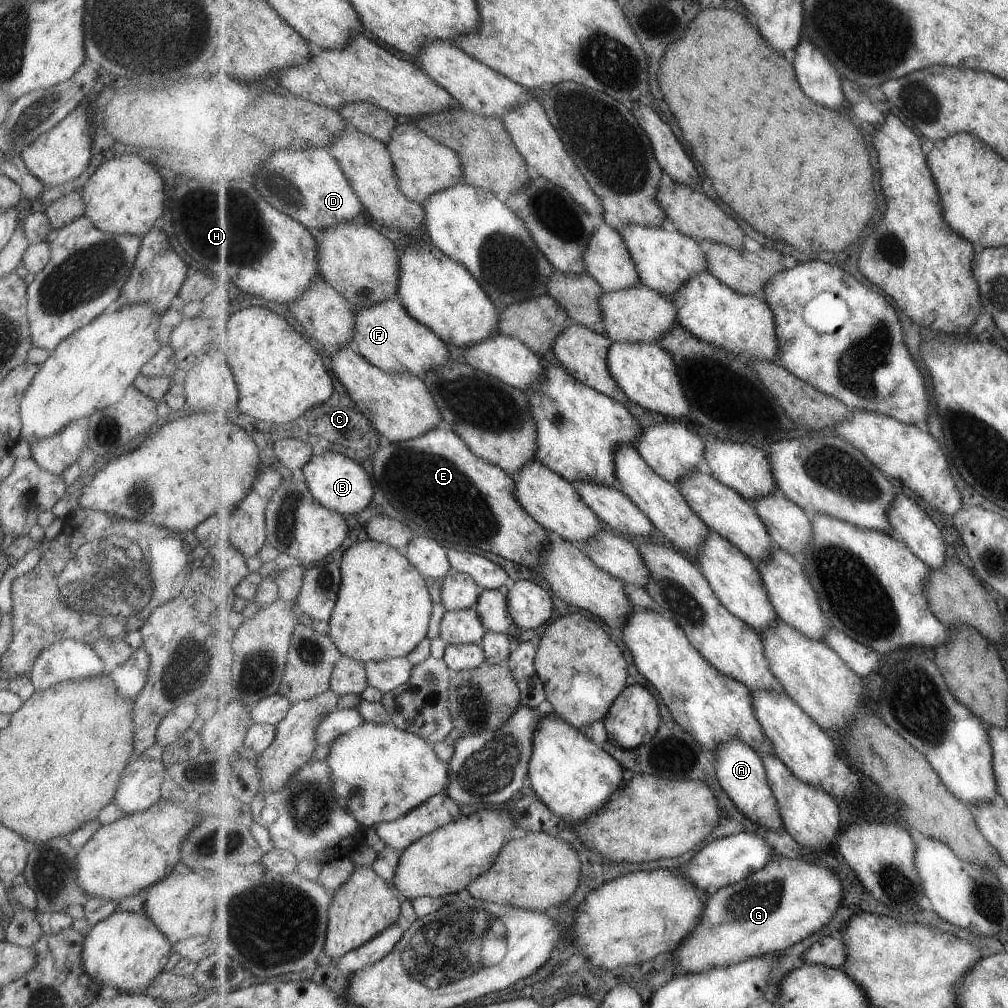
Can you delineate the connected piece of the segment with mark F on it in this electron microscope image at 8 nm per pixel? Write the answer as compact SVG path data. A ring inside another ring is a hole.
M389 299L372 307L354 307L356 314L356 333L354 347L371 364L390 373L410 372L415 376L426 378L426 373L444 367L451 361L447 343L426 324L412 317L401 304Z

